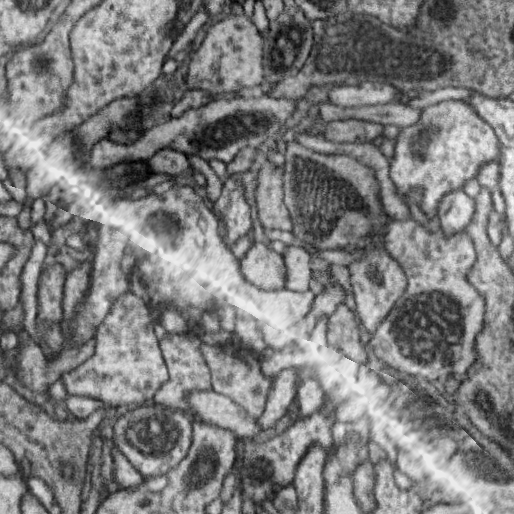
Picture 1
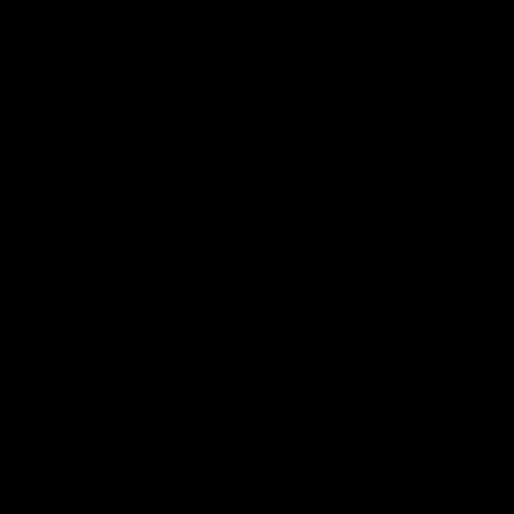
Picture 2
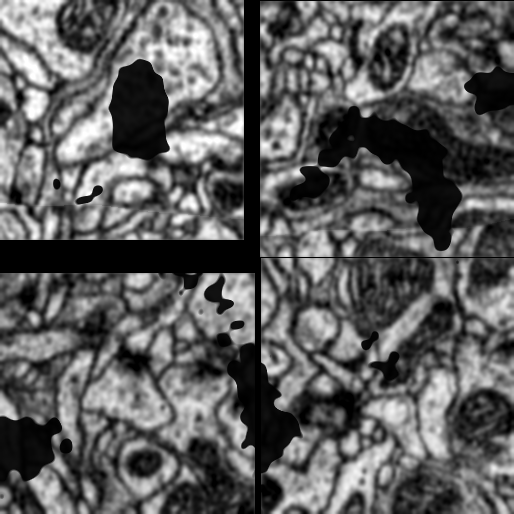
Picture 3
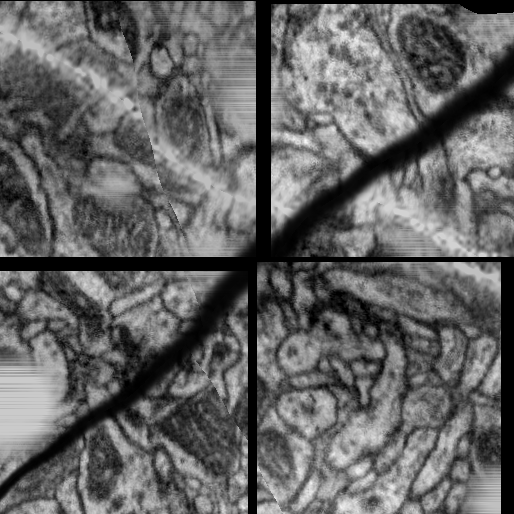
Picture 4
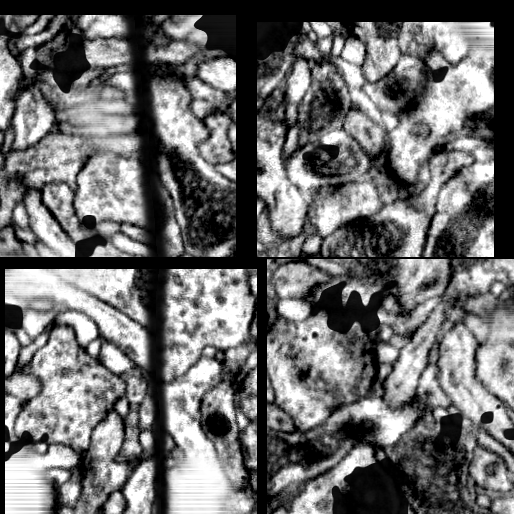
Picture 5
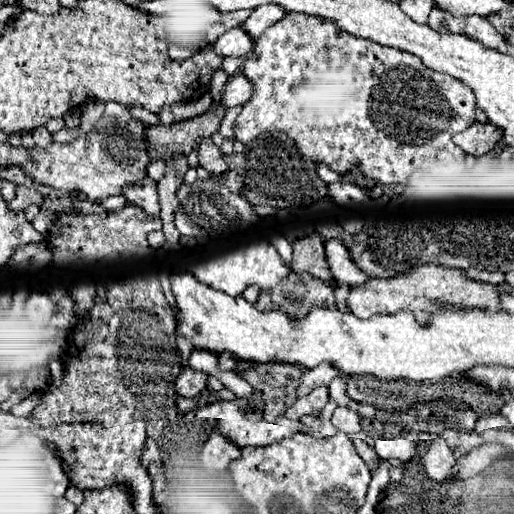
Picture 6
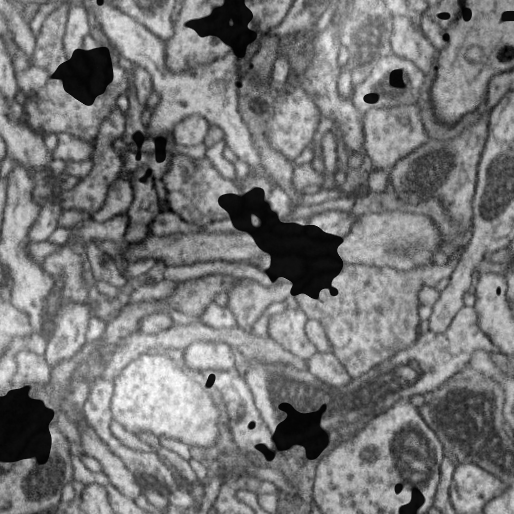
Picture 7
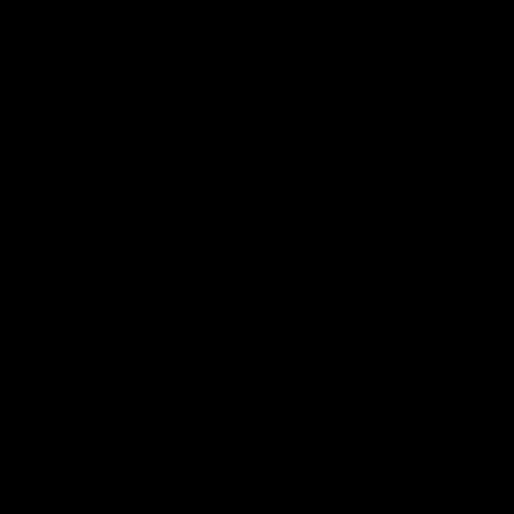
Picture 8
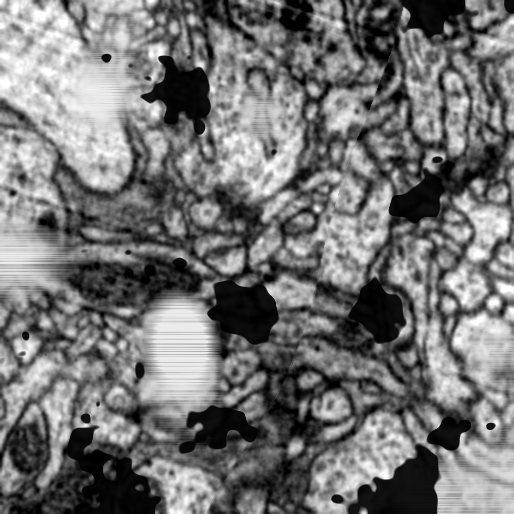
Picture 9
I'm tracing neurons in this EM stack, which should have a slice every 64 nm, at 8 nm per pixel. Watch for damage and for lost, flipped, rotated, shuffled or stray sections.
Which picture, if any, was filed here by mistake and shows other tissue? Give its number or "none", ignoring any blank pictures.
6

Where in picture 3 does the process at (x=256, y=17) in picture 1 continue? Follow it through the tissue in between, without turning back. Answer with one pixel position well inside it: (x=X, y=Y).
(x=320, y=82)

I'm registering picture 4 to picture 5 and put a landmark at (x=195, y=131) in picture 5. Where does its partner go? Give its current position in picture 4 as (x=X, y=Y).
(x=236, y=373)

